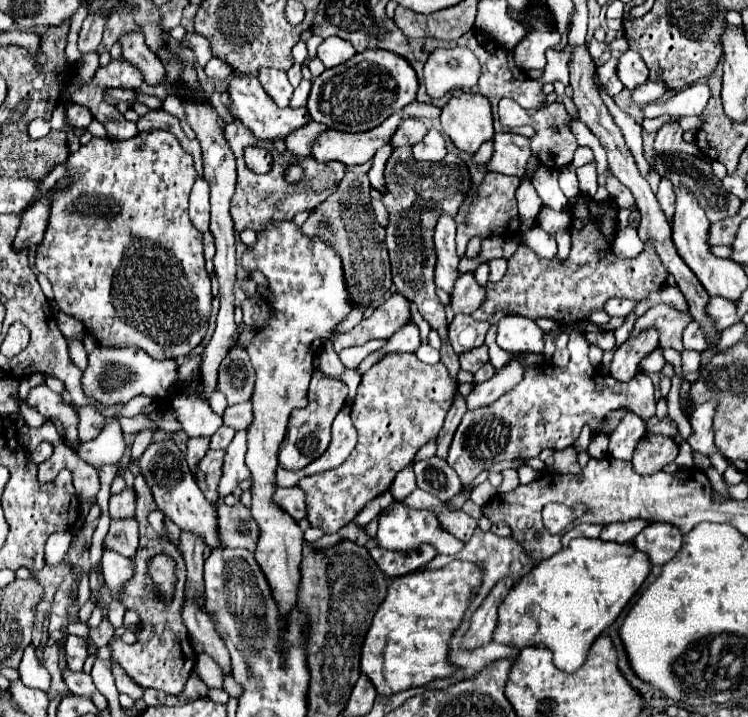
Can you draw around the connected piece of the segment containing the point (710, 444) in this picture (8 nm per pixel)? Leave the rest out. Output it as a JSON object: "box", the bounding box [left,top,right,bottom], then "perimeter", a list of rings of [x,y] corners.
{"box":[686,399,732,473],"perimeter":[[[714,399],[702,403],[690,417],[690,425],[692,425],[692,435],[686,439],[688,445],[702,453],[708,455],[712,459],[712,465],[718,473],[724,473],[732,464],[725,459],[718,448],[714,444],[714,429],[712,429],[712,419],[714,419],[714,411],[716,411],[718,403]]]}

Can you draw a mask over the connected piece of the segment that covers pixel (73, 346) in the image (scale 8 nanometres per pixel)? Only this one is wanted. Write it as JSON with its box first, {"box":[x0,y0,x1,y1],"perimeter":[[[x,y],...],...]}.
{"box":[66,339,88,369],"perimeter":[[[66,339],[66,343],[68,343],[68,353],[70,353],[72,363],[76,363],[80,369],[84,369],[84,365],[88,365],[84,343],[80,339]]]}

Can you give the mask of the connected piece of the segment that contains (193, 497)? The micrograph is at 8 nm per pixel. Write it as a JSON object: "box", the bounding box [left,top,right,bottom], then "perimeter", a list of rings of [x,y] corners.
{"box":[140,441,224,549],"perimeter":[[[172,441],[152,443],[140,457],[140,473],[144,473],[144,479],[148,481],[158,503],[158,509],[168,515],[182,531],[190,531],[192,535],[200,537],[208,549],[224,547],[216,525],[216,505],[204,499],[202,491],[196,487],[192,471],[188,469],[188,463],[184,463],[182,451]]]}

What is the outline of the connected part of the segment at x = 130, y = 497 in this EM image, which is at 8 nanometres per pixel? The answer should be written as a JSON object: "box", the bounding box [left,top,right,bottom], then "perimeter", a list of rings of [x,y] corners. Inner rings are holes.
{"box":[110,487,136,519],"perimeter":[[[126,487],[122,493],[110,497],[110,517],[112,519],[132,517],[134,511],[136,511],[136,491],[132,487]]]}

